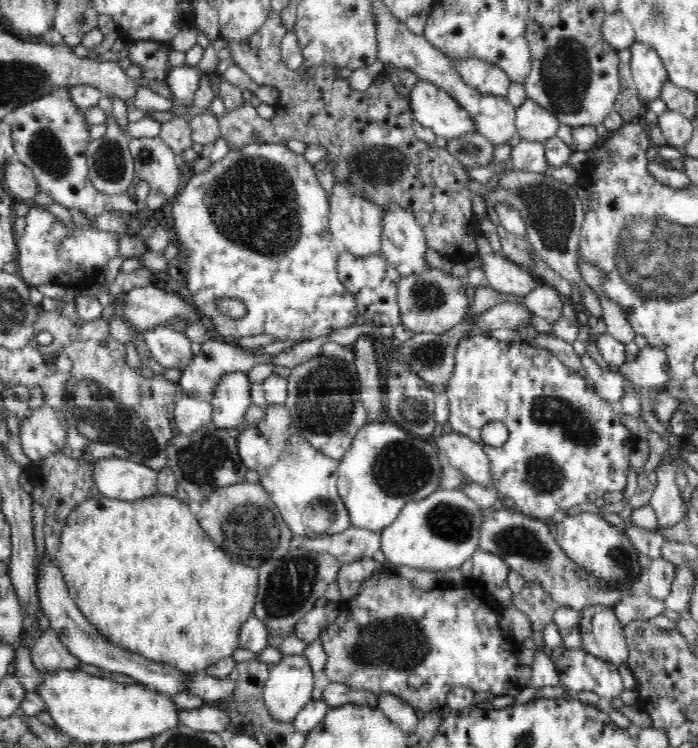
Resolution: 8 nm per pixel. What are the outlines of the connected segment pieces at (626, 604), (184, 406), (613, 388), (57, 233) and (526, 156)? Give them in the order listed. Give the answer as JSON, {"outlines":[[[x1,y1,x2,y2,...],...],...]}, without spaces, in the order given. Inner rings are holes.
{"outlines":[[[640,578,634,584,632,594,625,595,621,602,612,607,618,621,622,626,627,625,631,620,645,620,662,615,664,612,664,602,661,599,654,599,648,596,649,584,644,578]],[[182,393,175,401,174,419,178,434,190,434,211,422,212,405]],[[588,354,582,355,581,362,599,396,617,405,625,393,624,376,620,372,615,373,609,370,602,370]],[[32,204,25,215,25,233,17,241,19,253,17,266,20,267,23,281,32,286,59,284,66,288,82,290,100,281,104,268,115,256,119,256,121,236,92,226,93,221,78,221,68,227,49,211,36,208]],[[517,138,511,148,510,163,513,169,545,173,548,168,542,141]]]}

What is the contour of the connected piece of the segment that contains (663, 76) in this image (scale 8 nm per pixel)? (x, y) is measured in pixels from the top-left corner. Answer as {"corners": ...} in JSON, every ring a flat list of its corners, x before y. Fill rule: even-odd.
{"corners":[[635,42,631,48,631,73,641,99,650,103,660,98,660,90,668,80,668,71,658,54,642,43]]}

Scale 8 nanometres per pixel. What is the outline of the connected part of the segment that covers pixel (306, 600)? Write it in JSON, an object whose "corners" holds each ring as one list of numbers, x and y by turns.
{"corners":[[306,549,288,551,278,560,268,560,259,564,258,595,252,614,268,627,270,635,288,636,294,625,308,612,313,611,327,586,336,581,340,561,328,552,314,552]]}

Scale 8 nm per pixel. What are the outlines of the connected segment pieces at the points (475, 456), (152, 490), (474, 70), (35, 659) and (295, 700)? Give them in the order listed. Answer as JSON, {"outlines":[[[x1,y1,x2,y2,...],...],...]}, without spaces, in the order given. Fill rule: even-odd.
{"outlines":[[[459,432,443,433,433,443,440,450,442,461,462,472,468,481,493,488,490,460,484,446]],[[116,457,93,463,93,479,98,491,107,498,136,501,157,496,157,472,147,465]],[[476,58,452,61,452,67,469,87,475,88,478,92,485,95,507,96,511,82,500,67]],[[51,628,39,632,39,637,31,646,31,661,39,672,45,670,52,673,58,670,74,671,82,664]],[[303,654,283,655,269,670,263,697,274,720,293,722,296,714,312,700,314,674]]]}

